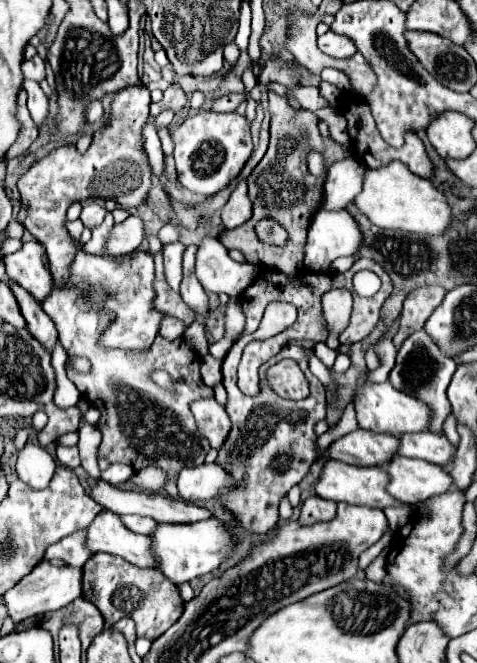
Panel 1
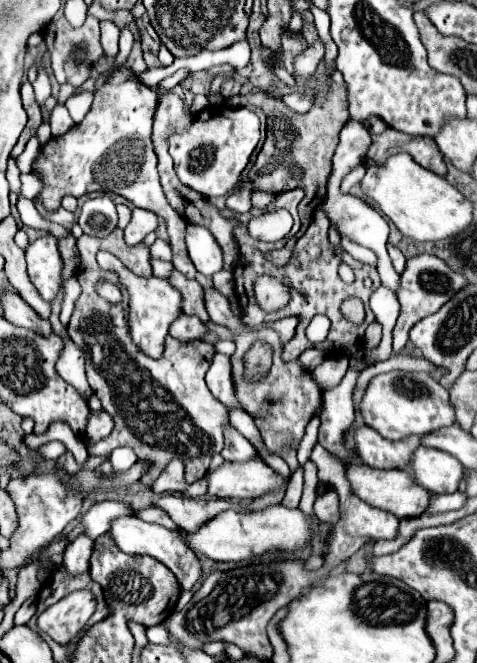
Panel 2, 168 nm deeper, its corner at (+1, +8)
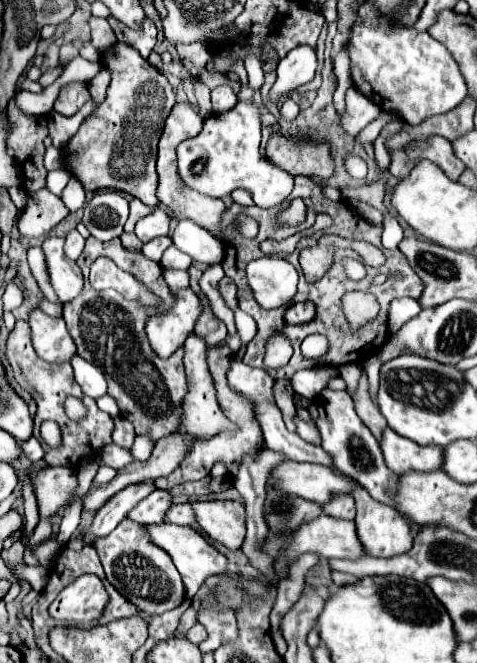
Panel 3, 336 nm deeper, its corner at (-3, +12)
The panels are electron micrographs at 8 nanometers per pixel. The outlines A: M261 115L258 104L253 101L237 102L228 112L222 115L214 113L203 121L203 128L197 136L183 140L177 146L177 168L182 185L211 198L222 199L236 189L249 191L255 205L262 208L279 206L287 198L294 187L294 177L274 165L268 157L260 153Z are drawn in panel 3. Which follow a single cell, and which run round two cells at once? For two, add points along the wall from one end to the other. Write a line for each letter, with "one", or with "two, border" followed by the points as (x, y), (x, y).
A: one

